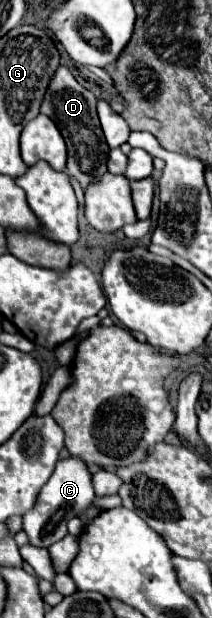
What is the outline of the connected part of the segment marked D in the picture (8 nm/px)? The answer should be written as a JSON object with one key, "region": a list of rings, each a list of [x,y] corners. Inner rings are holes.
{"region":[[[63,65],[55,71],[55,75],[49,83],[47,95],[43,99],[43,105],[41,105],[41,113],[47,113],[55,121],[55,125],[59,127],[59,131],[67,143],[65,171],[69,175],[73,175],[83,189],[87,185],[99,181],[99,177],[103,177],[107,173],[107,153],[111,151],[103,137],[95,105],[97,105],[97,99],[93,97],[93,93],[89,89],[81,87],[77,83],[77,79],[69,73],[69,69]]]}

